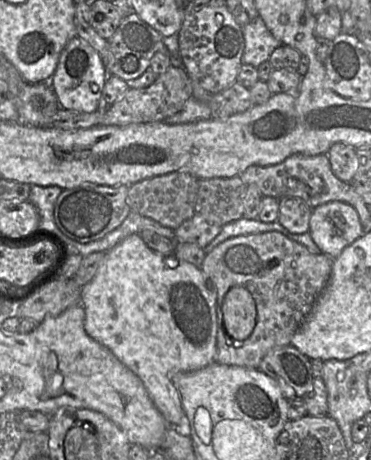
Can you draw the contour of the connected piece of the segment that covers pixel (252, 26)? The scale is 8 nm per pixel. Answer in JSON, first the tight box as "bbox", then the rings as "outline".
{"bbox":[242,16,283,67],"outline":[[[260,16],[242,25],[245,47],[242,63],[258,67],[268,61],[272,52],[283,43],[277,40],[266,27]]]}

